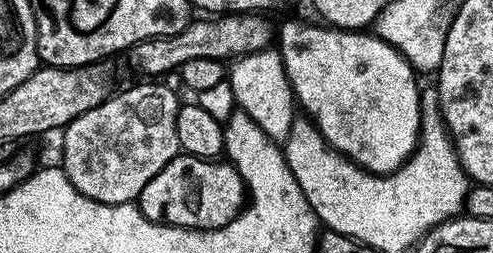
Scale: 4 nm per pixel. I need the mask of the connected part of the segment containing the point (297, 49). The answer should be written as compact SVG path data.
M285 21L281 25L281 29L279 25L279 41L281 37L279 52L283 59L283 67L287 71L287 79L293 88L296 104L300 108L302 105L306 109L304 112L307 114L308 119L316 125L322 136L325 137L326 144L349 158L354 164L361 166L361 168L369 173L378 175L395 172L417 150L417 136L421 134L421 89L419 84L417 85L417 80L419 80L418 74L404 55L395 47L391 47L391 43L387 43L382 37L378 37L376 32L358 31L356 29L335 29L326 27L321 23L316 24L304 25L301 21Z

